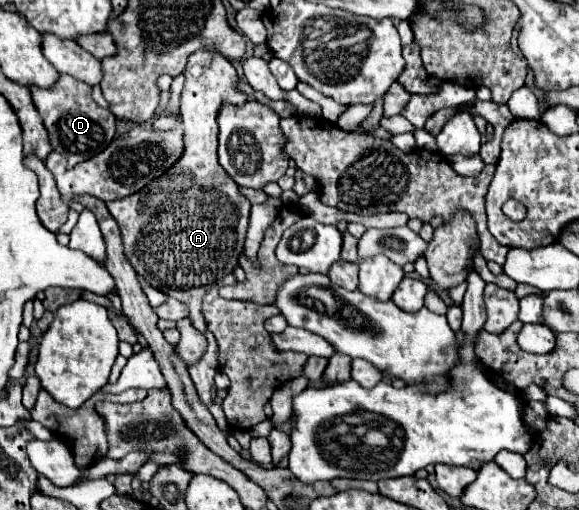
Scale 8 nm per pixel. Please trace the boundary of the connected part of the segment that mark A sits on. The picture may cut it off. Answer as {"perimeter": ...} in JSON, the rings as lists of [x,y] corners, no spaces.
{"perimeter":[[[197,50],[195,54],[191,54],[185,68],[185,88],[181,92],[181,122],[185,130],[185,152],[181,160],[161,178],[145,186],[141,192],[107,204],[111,216],[117,220],[121,228],[125,256],[131,262],[133,270],[139,276],[143,276],[153,288],[185,302],[189,306],[189,318],[193,326],[201,332],[207,330],[205,318],[201,314],[201,302],[207,292],[207,286],[215,286],[219,280],[223,280],[223,276],[231,274],[233,268],[237,266],[237,256],[243,250],[251,208],[251,202],[239,192],[233,178],[229,178],[229,174],[225,174],[225,170],[221,170],[221,164],[217,162],[219,106],[225,100],[247,98],[245,94],[235,90],[235,80],[237,72],[223,54],[215,50]]]}

